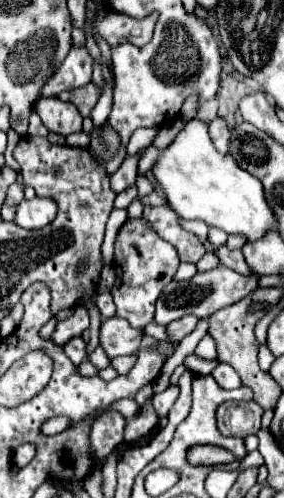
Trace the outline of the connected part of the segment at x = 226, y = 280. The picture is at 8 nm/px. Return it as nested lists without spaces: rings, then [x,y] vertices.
[[[223,265],[217,269],[211,269],[211,271],[205,271],[205,273],[197,273],[193,279],[183,281],[183,283],[171,281],[157,299],[155,323],[171,323],[171,321],[175,321],[183,315],[189,315],[189,313],[197,315],[199,319],[209,317],[215,311],[241,301],[243,297],[247,297],[255,289],[257,289],[257,277],[243,277]]]

